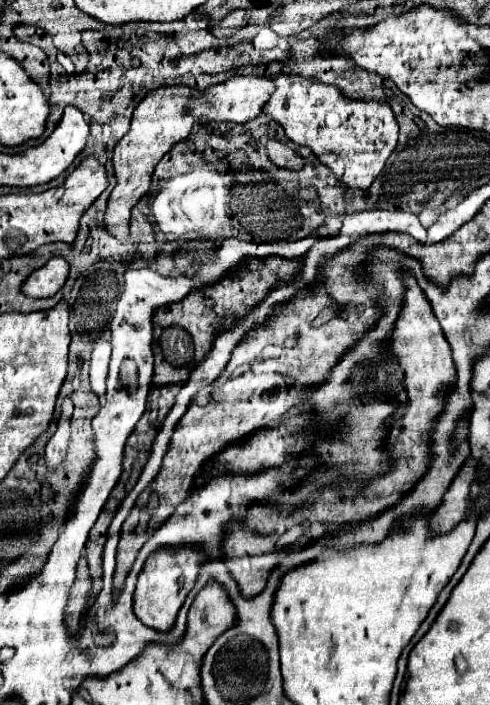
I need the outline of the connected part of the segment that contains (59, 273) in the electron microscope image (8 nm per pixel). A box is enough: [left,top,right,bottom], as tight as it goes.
[21,259,69,297]

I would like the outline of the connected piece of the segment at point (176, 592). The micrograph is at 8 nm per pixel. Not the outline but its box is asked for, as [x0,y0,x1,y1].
[135,545,207,631]

